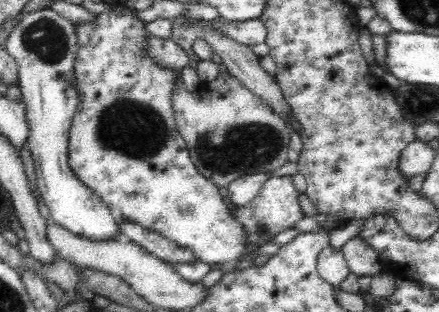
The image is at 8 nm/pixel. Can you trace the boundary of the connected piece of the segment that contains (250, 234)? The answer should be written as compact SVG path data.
M271 175L262 184L261 191L251 204L235 210L235 219L245 231L245 243L251 252L255 252L264 244L274 242L273 238L277 234L287 228L293 228L304 217L299 197L300 193L295 189L293 179L290 176Z

